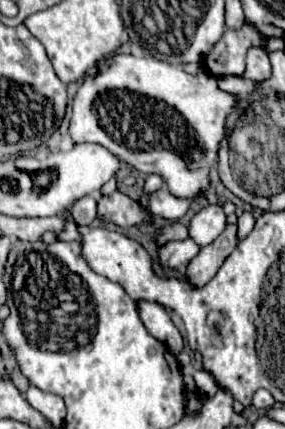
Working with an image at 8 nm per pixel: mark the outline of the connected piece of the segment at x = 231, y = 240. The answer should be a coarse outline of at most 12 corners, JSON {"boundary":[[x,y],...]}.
{"boundary":[[237,226],[203,246],[185,272],[205,286],[237,246]]}

